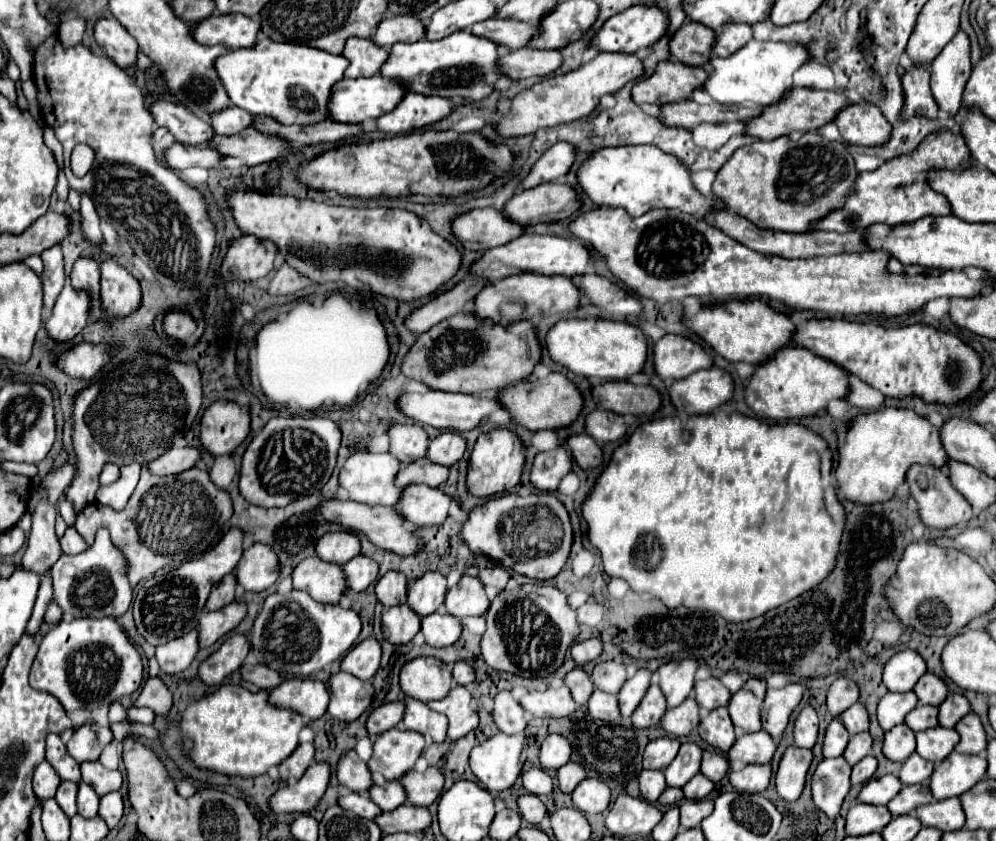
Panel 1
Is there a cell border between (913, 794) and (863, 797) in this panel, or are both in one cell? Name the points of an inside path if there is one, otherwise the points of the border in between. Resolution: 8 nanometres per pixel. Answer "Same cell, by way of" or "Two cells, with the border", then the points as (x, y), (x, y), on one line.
Two cells, with the border (887, 806), (887, 803), (904, 786)

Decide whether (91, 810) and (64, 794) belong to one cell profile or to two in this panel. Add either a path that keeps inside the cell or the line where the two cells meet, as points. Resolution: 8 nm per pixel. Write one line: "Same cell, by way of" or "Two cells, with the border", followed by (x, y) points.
Two cells, with the border (77, 814), (76, 798), (79, 790), (79, 782)

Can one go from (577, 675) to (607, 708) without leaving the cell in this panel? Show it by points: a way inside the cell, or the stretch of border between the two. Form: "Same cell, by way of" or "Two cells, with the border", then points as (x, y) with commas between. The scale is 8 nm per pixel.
Two cells, with the border (586, 706), (586, 704), (588, 703), (588, 698), (591, 696), (594, 687)

